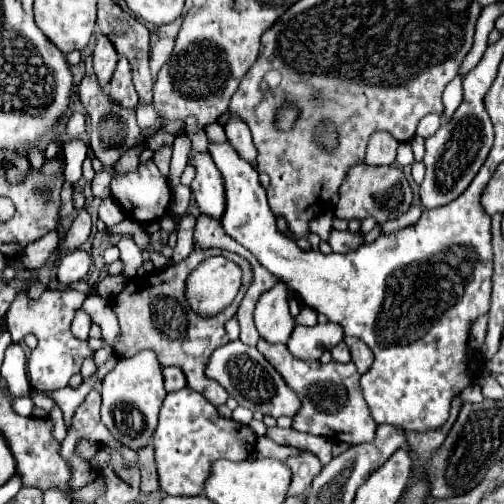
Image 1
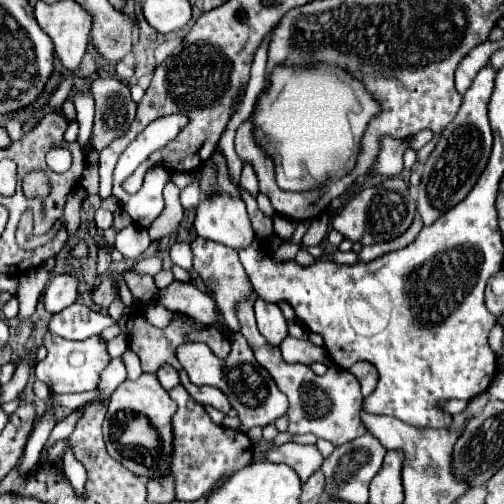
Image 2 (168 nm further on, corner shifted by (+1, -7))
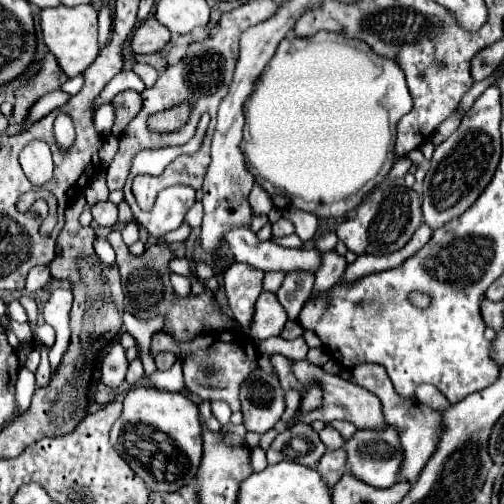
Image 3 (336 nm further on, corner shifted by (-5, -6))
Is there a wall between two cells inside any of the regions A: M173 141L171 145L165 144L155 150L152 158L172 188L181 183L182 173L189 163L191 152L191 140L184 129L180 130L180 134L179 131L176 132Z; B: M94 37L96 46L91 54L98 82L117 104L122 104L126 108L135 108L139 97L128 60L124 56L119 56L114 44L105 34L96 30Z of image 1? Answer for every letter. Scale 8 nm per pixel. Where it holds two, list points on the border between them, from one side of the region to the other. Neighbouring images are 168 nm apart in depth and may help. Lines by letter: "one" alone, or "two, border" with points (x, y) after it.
A: two, border (171, 145), (170, 161), (167, 177)
B: two, border (120, 57), (113, 73), (106, 88)

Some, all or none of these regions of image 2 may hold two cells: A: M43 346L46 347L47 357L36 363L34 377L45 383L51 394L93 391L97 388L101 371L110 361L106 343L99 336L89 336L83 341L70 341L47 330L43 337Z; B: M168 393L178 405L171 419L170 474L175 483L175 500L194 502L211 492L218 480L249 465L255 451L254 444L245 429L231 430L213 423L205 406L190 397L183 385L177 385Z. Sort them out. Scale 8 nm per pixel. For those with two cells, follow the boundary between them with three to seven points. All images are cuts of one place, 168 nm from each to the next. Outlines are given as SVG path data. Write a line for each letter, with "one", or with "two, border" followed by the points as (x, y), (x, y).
A: one
B: one

